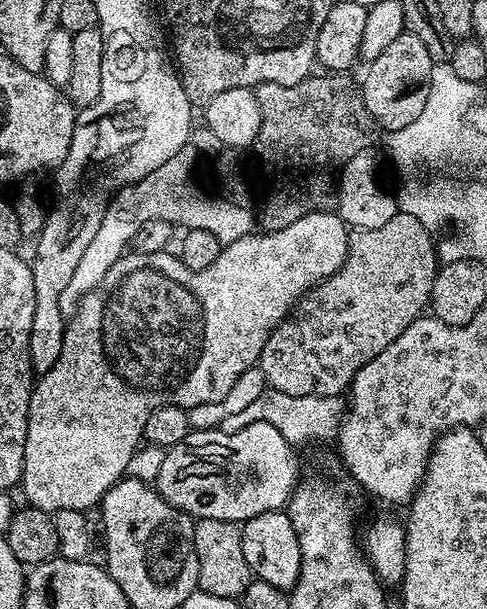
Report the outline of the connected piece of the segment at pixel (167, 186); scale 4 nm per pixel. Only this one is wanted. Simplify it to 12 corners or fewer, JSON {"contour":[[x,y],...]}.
{"contour":[[188,144],[111,199],[72,283],[82,296],[147,220],[205,229],[252,233],[250,209],[190,186]]}

